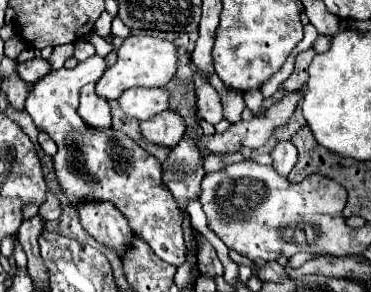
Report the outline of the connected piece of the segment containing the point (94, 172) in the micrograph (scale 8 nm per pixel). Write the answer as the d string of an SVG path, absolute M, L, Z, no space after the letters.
M91 56L79 62L73 70L61 68L43 76L25 102L25 110L35 126L47 132L57 144L53 170L59 188L75 208L81 202L111 202L129 222L133 232L143 238L149 248L165 262L181 266L187 246L183 240L183 214L179 212L171 192L161 180L161 164L153 154L147 154L127 134L109 128L93 128L77 114L79 88L87 82L97 82L107 70L103 56Z

